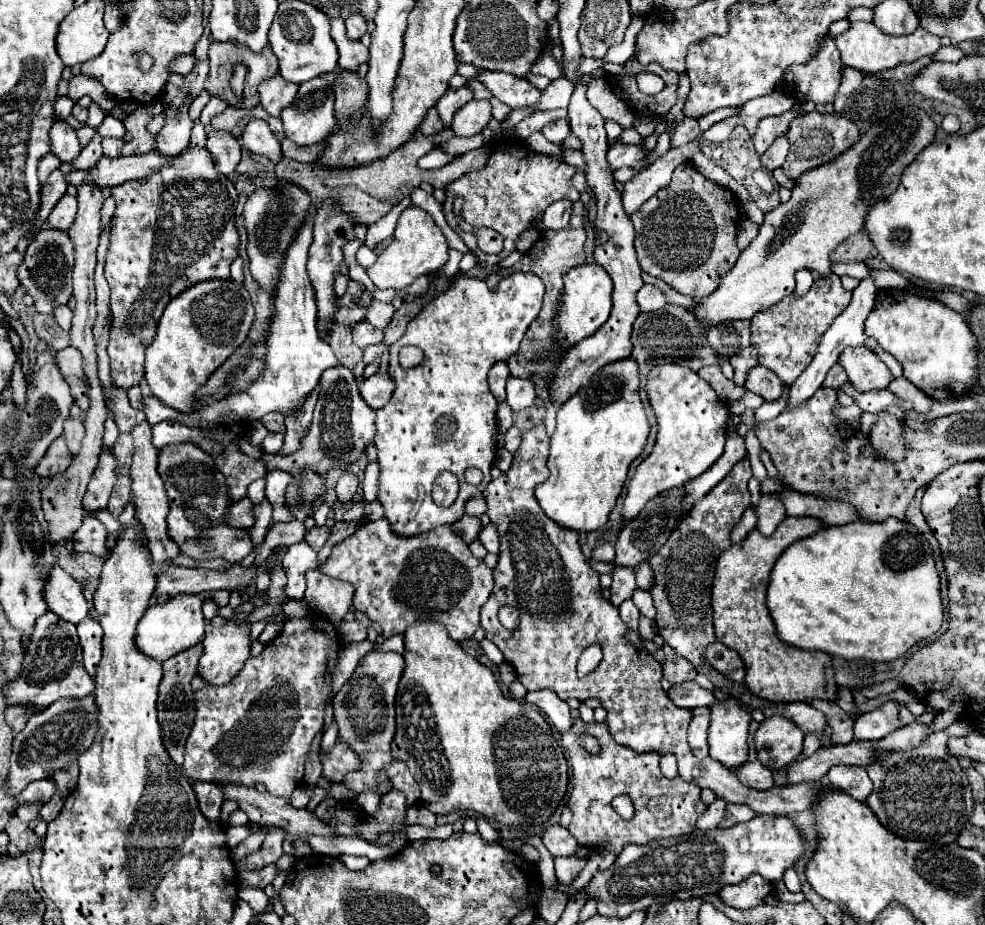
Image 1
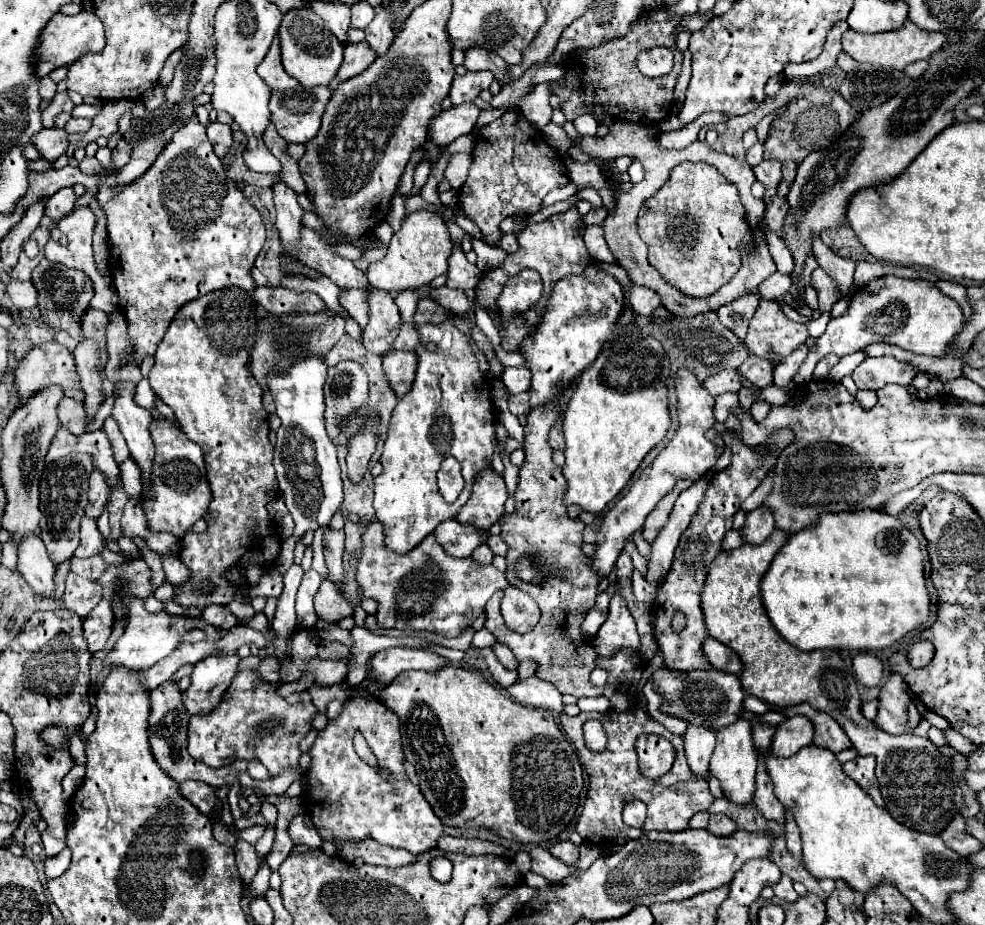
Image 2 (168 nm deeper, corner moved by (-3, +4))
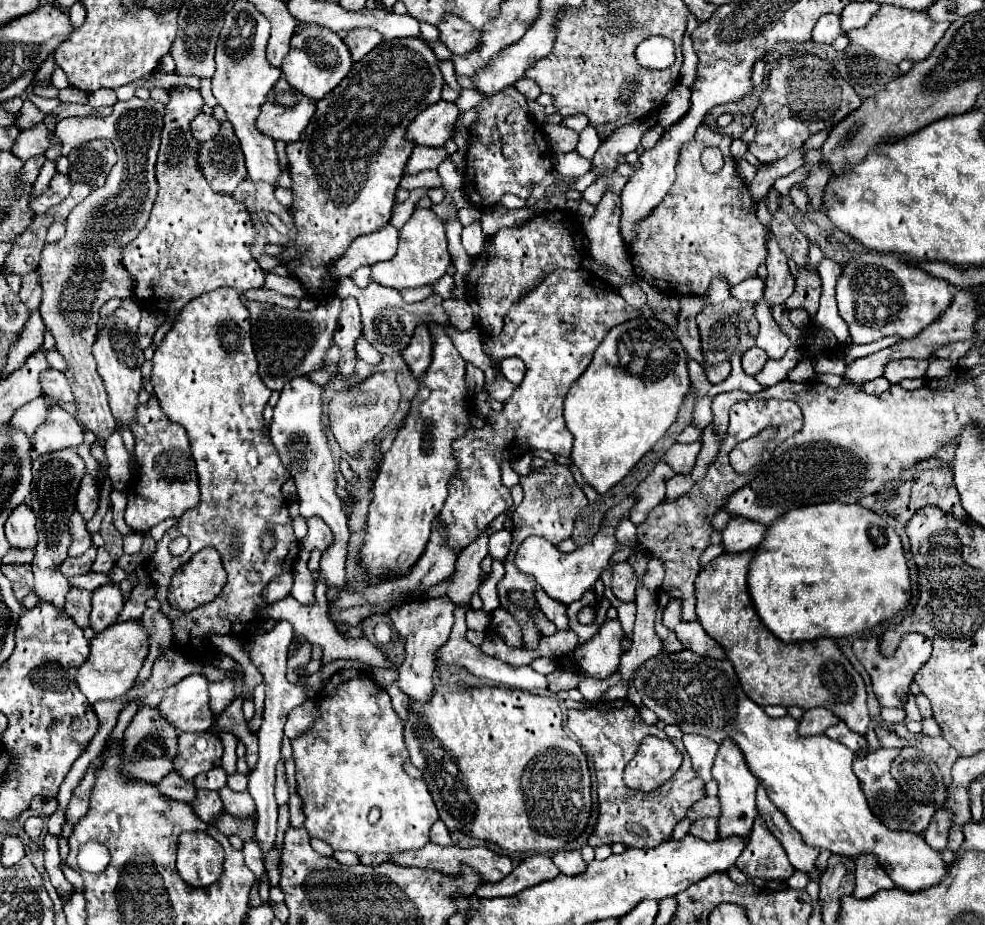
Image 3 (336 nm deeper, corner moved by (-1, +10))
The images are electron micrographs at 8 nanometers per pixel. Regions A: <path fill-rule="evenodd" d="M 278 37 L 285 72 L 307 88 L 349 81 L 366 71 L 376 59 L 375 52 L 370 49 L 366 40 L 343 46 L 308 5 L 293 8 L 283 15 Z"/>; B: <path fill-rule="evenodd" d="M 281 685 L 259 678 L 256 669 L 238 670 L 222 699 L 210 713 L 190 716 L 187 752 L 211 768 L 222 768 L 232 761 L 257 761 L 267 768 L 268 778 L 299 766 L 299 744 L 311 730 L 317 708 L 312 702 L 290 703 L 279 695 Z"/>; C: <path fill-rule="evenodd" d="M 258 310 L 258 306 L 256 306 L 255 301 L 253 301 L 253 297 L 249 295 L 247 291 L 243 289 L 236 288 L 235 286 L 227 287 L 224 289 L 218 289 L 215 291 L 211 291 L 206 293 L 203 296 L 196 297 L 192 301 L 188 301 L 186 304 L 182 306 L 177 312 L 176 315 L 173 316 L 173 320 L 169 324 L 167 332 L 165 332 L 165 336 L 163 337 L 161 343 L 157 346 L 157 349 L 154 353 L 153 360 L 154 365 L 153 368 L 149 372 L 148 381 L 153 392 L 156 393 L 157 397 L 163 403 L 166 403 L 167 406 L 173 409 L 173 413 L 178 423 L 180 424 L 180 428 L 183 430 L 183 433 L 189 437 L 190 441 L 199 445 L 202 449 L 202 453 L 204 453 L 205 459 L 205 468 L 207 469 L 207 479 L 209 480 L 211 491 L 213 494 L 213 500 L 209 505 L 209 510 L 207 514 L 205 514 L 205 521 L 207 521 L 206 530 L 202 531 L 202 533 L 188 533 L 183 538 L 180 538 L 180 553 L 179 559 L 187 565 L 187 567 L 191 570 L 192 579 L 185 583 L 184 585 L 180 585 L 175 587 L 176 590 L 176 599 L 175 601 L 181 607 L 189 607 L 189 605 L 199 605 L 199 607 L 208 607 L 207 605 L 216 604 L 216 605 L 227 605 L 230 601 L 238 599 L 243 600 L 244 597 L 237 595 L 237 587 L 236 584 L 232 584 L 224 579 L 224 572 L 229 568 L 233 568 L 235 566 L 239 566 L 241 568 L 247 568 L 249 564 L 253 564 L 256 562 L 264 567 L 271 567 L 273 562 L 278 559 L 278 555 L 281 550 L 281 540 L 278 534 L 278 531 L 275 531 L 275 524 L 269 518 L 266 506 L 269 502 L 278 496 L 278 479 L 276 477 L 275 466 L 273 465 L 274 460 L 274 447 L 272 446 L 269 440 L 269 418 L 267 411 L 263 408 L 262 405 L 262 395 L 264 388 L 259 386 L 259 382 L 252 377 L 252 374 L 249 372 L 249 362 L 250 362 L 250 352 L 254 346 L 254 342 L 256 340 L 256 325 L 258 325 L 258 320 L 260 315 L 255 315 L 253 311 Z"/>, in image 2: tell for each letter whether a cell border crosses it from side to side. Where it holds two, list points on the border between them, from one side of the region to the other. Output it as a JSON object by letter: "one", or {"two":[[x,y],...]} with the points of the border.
{"A":{"two":[[344,46],[343,57],[334,76],[335,82]]},"B":"one","C":"one"}

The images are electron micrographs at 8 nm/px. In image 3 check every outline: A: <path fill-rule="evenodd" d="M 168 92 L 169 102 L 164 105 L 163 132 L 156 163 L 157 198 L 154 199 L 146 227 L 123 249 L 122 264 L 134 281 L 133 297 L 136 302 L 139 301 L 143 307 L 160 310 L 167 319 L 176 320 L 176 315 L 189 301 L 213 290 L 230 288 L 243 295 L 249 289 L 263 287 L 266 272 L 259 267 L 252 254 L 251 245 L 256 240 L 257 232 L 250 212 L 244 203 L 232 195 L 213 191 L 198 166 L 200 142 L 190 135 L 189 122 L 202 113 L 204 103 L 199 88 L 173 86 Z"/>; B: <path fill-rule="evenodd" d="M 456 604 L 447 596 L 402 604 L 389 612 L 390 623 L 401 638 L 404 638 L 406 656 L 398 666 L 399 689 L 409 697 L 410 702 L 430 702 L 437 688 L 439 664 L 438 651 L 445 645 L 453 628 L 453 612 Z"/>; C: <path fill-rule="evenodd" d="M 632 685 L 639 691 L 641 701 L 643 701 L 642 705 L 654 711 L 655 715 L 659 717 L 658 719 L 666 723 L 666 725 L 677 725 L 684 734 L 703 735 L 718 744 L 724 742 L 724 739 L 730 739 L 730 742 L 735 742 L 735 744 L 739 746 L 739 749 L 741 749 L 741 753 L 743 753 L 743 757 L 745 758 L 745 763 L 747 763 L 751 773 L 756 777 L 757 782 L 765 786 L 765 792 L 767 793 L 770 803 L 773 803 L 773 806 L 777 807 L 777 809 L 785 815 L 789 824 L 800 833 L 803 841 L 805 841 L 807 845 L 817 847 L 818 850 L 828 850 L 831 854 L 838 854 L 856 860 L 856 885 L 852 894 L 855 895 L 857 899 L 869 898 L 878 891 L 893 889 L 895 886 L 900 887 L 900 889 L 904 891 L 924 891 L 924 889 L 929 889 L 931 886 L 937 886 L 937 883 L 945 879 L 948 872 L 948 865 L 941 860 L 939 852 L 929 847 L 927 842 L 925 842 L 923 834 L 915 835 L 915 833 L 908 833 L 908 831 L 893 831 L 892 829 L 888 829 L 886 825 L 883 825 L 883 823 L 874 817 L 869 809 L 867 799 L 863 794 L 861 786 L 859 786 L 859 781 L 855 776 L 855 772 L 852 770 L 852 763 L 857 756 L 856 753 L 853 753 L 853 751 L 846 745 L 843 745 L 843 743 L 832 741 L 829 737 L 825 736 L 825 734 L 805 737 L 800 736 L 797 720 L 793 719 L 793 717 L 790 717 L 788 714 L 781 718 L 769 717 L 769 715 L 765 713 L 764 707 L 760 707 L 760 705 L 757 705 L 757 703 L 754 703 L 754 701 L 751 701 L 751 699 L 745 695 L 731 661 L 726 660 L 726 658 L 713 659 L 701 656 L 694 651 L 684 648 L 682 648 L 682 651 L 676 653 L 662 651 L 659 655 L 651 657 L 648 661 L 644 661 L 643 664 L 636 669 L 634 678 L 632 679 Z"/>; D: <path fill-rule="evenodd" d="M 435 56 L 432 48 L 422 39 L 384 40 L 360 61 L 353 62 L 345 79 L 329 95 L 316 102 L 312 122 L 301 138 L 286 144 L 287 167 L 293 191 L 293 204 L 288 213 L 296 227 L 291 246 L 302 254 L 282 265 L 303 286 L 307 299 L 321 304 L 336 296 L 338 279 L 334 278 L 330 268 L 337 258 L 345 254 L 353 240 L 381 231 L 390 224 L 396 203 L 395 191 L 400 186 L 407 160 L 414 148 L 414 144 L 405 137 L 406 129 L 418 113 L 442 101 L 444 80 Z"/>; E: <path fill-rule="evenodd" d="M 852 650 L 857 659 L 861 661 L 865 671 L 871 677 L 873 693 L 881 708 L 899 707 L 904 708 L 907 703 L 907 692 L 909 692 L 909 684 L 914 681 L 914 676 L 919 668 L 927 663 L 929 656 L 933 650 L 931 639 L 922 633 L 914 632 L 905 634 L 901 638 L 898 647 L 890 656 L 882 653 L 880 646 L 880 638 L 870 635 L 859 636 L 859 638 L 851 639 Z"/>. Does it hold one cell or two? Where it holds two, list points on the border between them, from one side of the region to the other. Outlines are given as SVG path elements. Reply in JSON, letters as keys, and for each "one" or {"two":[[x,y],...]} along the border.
{"A":"one","B":"one","C":{"two":[[854,858],[862,853],[872,853],[895,885]]},"D":"one","E":"one"}

